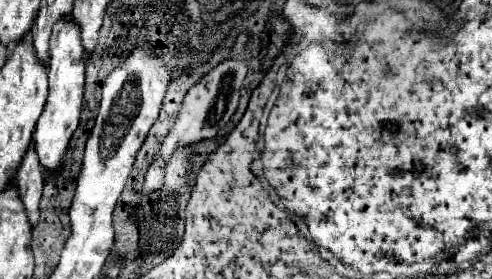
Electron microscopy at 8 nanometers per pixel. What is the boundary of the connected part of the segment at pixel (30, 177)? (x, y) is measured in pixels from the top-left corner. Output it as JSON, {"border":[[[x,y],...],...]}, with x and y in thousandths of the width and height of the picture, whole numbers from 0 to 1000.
{"border":[[[61,530],[61,545],[57,545],[57,559],[49,559],[49,588],[33,631],[33,674],[37,674],[41,717],[53,746],[53,767],[57,767],[65,817],[73,817],[73,803],[81,796],[85,667],[89,667],[85,602],[81,602],[81,581],[73,573],[73,552]]]}

